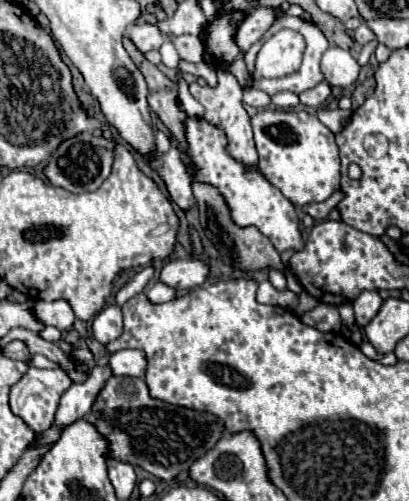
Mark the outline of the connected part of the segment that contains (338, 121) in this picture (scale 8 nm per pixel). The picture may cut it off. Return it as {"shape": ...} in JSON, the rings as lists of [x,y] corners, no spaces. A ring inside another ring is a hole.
{"shape":[[[317,110],[317,116],[323,120],[323,124],[331,130],[331,132],[339,132],[345,124],[347,118],[351,116],[351,110]]]}

